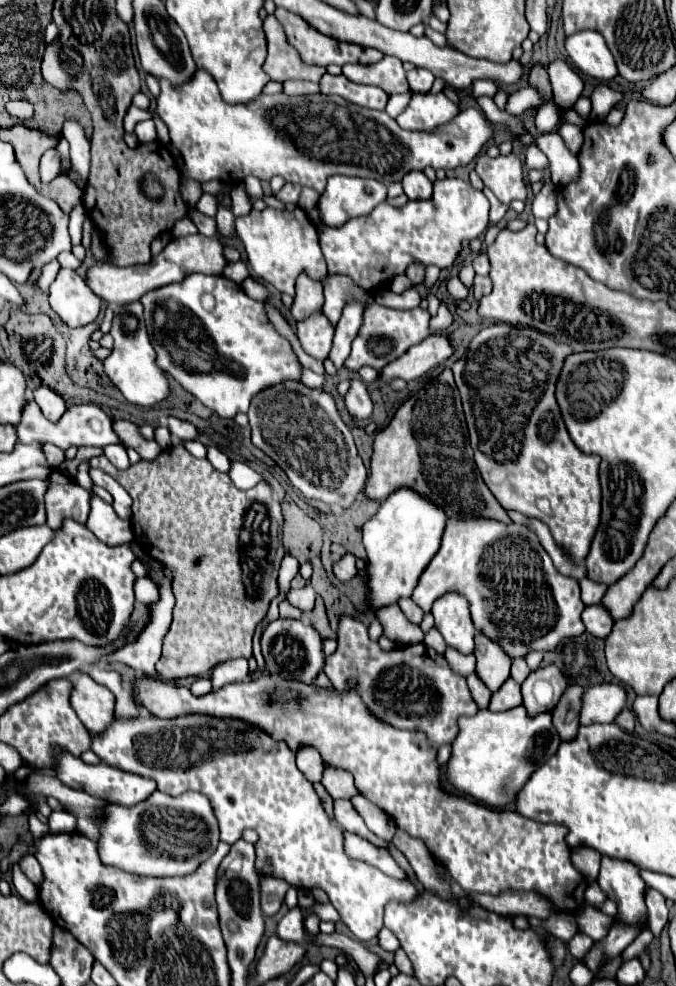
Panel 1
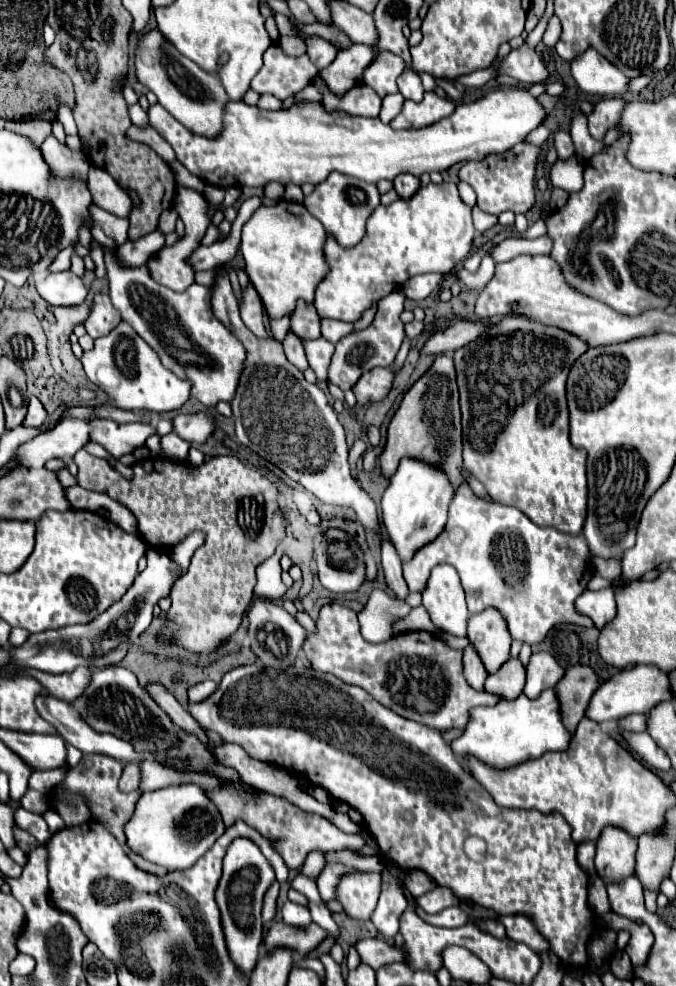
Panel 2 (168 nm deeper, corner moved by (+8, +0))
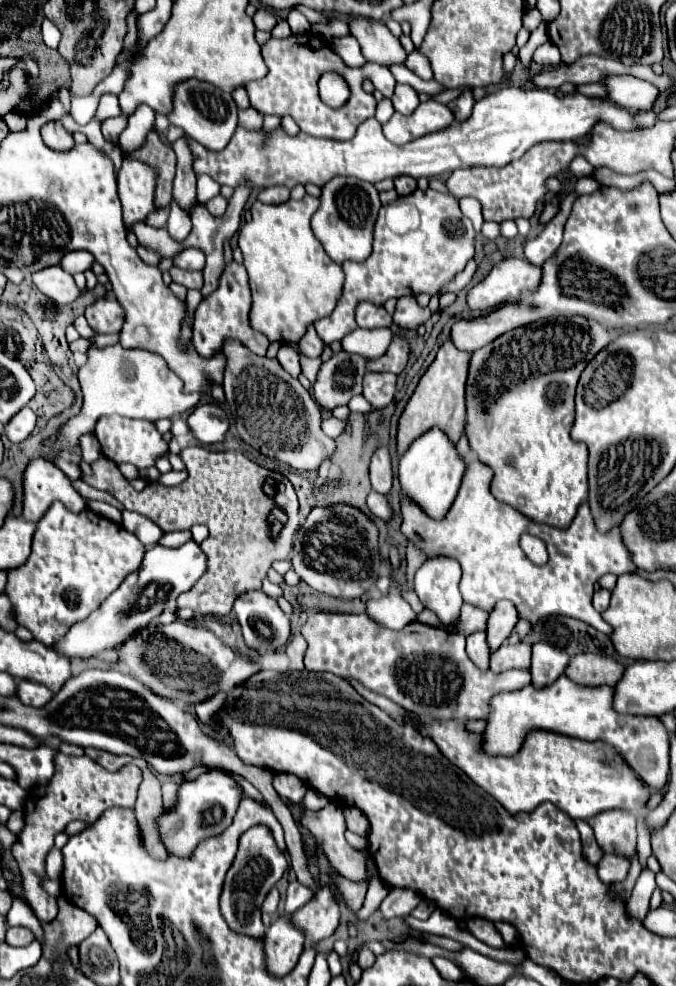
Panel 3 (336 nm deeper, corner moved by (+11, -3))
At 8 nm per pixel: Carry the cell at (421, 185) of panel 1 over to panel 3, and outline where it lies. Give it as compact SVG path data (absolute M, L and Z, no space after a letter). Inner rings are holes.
M399 176L395 178L395 190L399 196L407 196L417 188L417 180L411 176Z

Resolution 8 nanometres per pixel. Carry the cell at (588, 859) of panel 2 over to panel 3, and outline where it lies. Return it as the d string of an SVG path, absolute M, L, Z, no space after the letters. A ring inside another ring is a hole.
M577 822L577 828L581 832L581 840L583 840L583 854L591 864L597 864L603 858L603 850L599 850L599 844L595 840L595 834L591 830L591 826L587 822Z

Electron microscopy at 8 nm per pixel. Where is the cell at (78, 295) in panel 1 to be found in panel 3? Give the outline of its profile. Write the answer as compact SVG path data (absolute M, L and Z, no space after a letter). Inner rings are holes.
M59 264L35 272L33 282L55 304L71 304L79 296L79 288L75 286L73 276L67 274Z

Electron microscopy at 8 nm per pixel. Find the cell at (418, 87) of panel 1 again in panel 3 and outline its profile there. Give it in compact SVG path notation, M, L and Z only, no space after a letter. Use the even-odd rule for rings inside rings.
M405 84L395 86L395 94L391 96L391 102L393 102L393 108L403 116L411 114L419 106L417 92L411 86L405 86Z

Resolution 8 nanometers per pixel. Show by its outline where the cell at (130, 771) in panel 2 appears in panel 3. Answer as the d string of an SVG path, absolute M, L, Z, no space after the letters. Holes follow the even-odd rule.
M57 754L55 776L47 784L29 790L25 804L25 828L17 834L17 842L11 846L11 854L21 872L21 886L25 892L25 900L43 924L53 922L58 914L57 896L51 896L41 886L41 882L47 878L45 856L53 848L55 834L65 830L65 826L73 820L95 822L105 810L113 806L133 808L137 798L137 788L141 784L141 774L143 772L135 764L127 764L119 768L119 772L109 772L87 756Z

